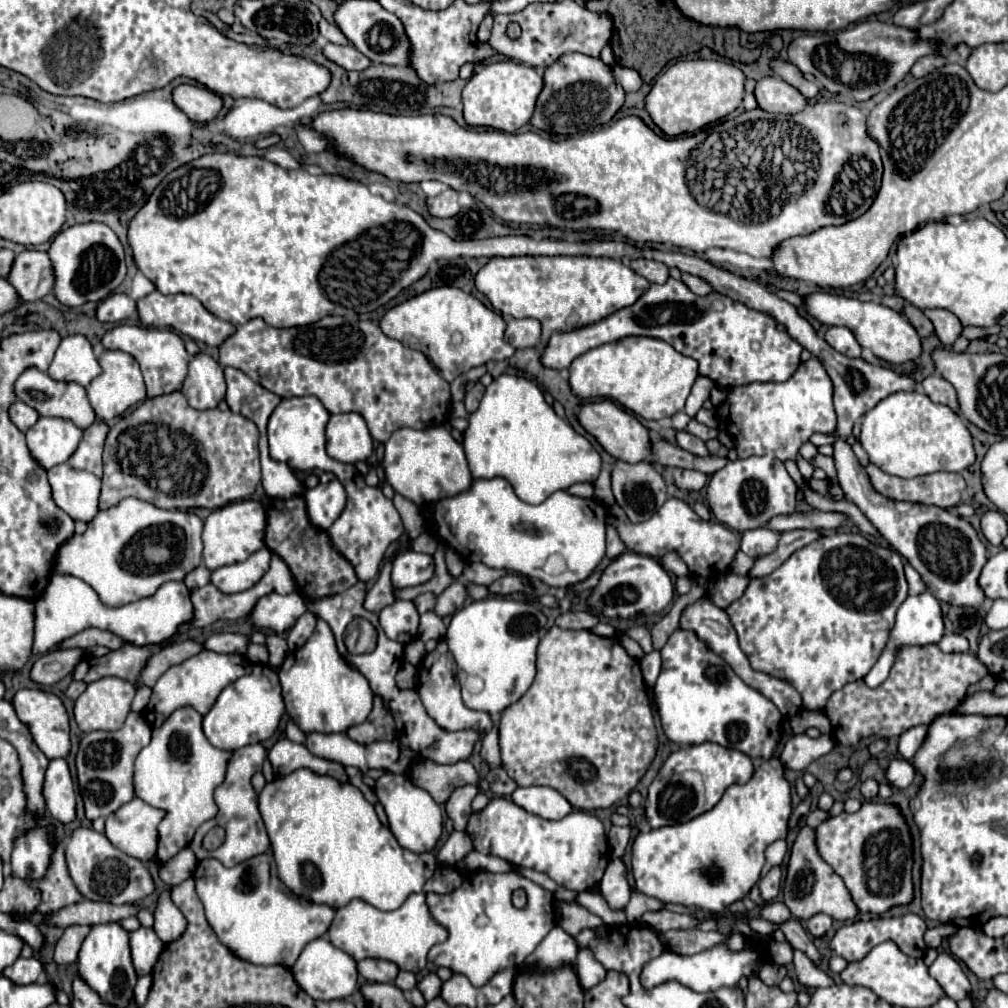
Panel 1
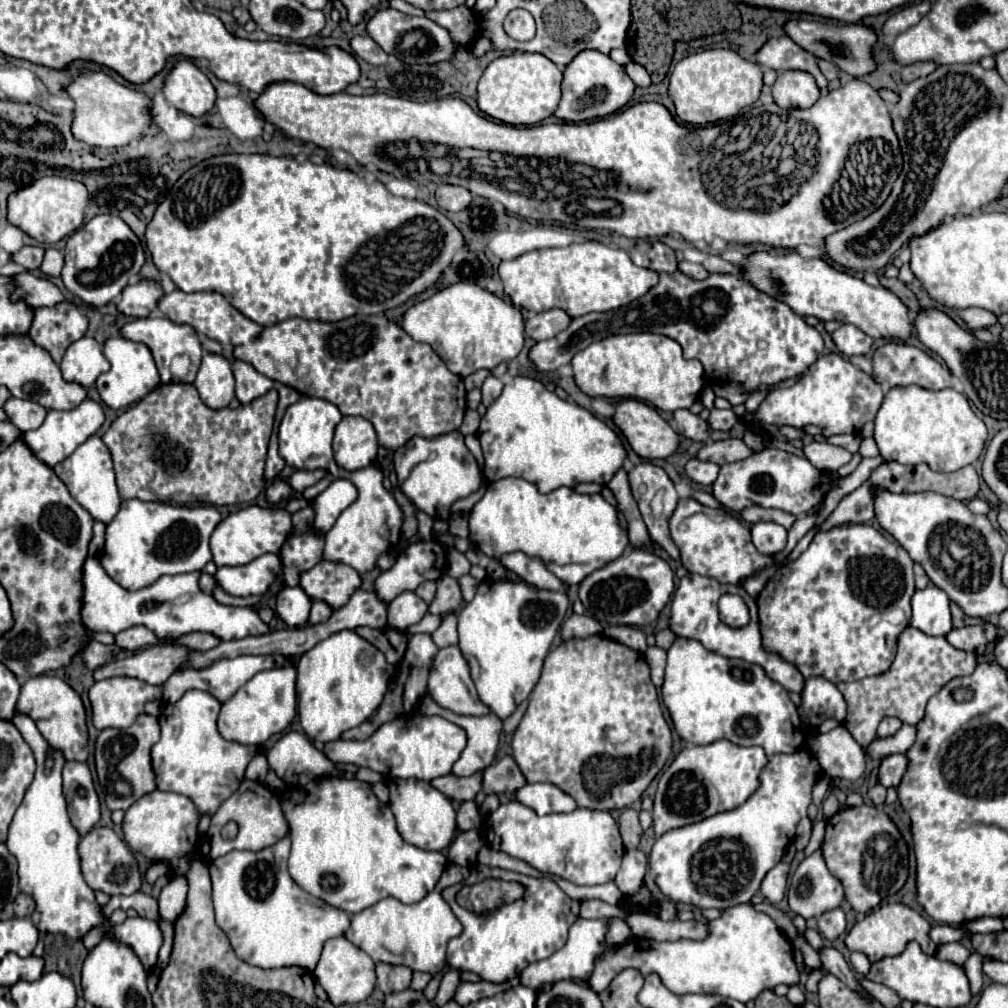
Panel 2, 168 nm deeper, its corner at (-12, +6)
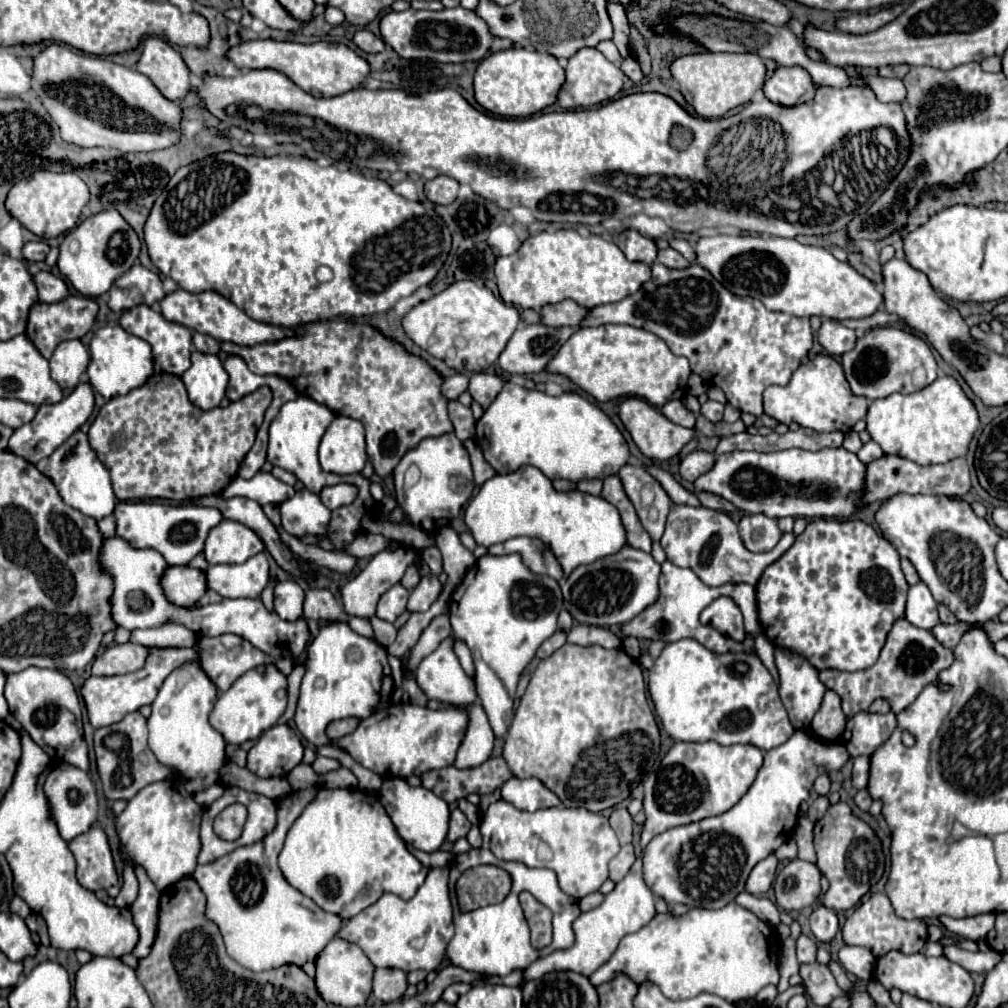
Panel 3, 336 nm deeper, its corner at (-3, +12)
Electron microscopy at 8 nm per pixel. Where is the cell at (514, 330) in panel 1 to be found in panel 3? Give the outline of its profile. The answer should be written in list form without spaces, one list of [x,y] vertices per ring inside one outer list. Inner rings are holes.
[[[572,299],[544,305],[540,309],[540,323],[548,327],[564,327],[564,325],[576,325],[586,317],[588,309],[576,305]]]

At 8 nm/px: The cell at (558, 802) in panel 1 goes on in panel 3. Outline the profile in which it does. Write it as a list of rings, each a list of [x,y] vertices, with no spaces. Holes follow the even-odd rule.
[[[512,777],[502,785],[502,799],[524,811],[538,811],[560,805],[560,799],[556,799],[556,795],[552,795],[552,791],[548,791],[548,787],[544,787],[544,783],[538,779]]]

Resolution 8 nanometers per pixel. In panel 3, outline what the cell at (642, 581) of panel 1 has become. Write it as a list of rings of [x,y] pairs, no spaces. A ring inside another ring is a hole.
[[[624,545],[618,553],[598,559],[590,565],[580,565],[570,573],[564,593],[564,607],[576,617],[578,623],[612,627],[632,621],[644,607],[652,605],[658,595],[658,577],[660,565],[650,553]]]

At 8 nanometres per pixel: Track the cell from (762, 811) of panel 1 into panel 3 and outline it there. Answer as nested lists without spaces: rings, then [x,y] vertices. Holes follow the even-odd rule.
[[[796,731],[786,743],[770,749],[764,753],[764,763],[746,791],[746,795],[726,813],[706,817],[696,823],[688,823],[684,827],[674,827],[672,831],[664,831],[656,835],[644,849],[644,881],[646,885],[662,897],[666,903],[684,903],[688,907],[706,907],[706,909],[720,909],[736,899],[740,891],[744,891],[746,879],[752,867],[772,855],[788,833],[794,829],[798,819],[798,807],[802,801],[808,799],[814,779],[820,773],[830,773],[840,769],[848,761],[848,751],[842,743],[822,743],[806,735],[804,731]]]

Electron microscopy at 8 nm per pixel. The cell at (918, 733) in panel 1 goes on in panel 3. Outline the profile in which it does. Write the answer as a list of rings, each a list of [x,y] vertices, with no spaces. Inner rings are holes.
[[[892,711],[886,715],[858,713],[846,721],[842,743],[852,757],[872,755],[880,745],[884,745],[890,739],[894,729],[896,715]]]

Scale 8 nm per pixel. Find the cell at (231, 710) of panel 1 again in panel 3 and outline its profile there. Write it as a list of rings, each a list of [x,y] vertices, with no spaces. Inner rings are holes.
[[[260,665],[246,671],[234,681],[234,685],[220,693],[212,713],[210,725],[222,733],[226,743],[240,745],[248,739],[256,739],[268,727],[274,727],[286,709],[286,675],[276,665]]]

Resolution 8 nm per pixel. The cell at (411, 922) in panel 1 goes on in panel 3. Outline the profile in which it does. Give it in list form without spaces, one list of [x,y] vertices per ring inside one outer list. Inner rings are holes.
[[[448,867],[430,869],[424,885],[408,901],[394,893],[384,893],[362,913],[344,921],[344,927],[338,931],[338,935],[350,943],[356,943],[374,967],[396,967],[406,973],[416,969],[436,971],[444,959],[446,945],[454,935],[448,873]]]

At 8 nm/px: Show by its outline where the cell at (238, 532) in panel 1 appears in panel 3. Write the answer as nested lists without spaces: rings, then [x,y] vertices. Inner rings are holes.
[[[222,519],[216,527],[212,527],[204,545],[204,557],[210,565],[244,563],[260,551],[264,551],[262,539],[250,527],[232,519]]]

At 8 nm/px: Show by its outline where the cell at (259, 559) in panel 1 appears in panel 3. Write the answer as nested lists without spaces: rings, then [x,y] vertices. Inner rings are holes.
[[[256,553],[240,565],[210,565],[206,569],[208,587],[222,597],[260,597],[268,585],[268,559],[264,553]]]

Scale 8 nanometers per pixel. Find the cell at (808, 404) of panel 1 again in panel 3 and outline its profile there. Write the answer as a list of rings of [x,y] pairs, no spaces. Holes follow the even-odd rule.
[[[816,355],[808,363],[800,365],[788,385],[778,387],[766,387],[764,391],[764,413],[778,419],[780,423],[798,423],[800,427],[814,429],[818,433],[830,433],[830,431],[842,431],[848,433],[856,421],[866,417],[868,411],[868,399],[862,395],[852,395],[852,389],[848,387],[848,381],[844,379],[844,371],[840,367],[840,361],[836,361],[830,355]]]

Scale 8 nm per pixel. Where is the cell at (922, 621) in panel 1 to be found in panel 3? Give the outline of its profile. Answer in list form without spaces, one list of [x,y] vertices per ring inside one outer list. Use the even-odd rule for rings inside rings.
[[[922,581],[908,591],[906,619],[920,629],[932,629],[938,623],[938,603]]]

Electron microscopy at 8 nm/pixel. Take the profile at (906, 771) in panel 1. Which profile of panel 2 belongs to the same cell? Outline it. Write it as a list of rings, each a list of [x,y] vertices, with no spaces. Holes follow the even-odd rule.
[[[903,755],[885,757],[879,765],[877,779],[883,787],[897,787],[903,773],[905,773],[905,769],[907,769],[907,757],[903,757]]]

